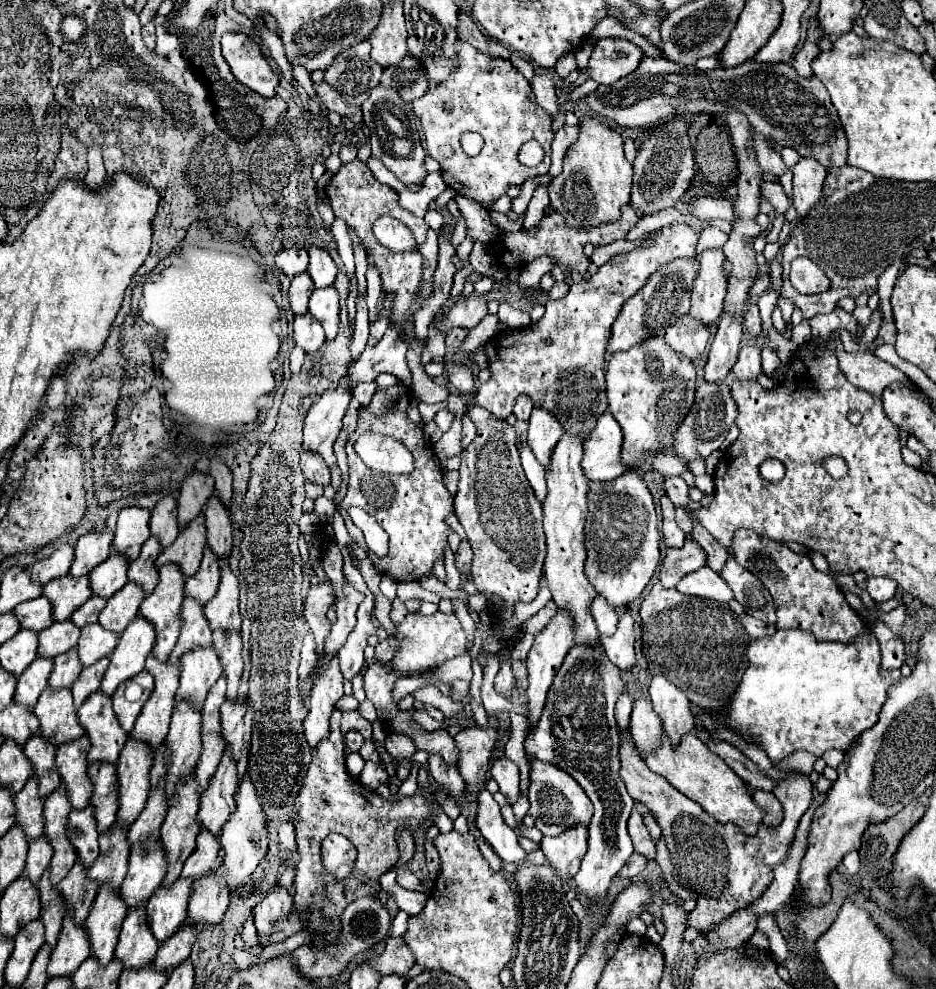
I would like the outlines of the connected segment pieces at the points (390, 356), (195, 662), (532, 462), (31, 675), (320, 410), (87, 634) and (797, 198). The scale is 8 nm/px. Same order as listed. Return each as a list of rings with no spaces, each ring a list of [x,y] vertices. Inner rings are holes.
[[[389,327],[383,339],[375,347],[367,347],[361,357],[347,369],[343,383],[349,383],[349,389],[353,389],[355,383],[371,383],[379,373],[389,371],[411,385],[411,373],[405,361],[405,353],[407,345],[399,339],[399,333]]]
[[[195,647],[189,655],[181,657],[181,677],[175,701],[187,701],[195,709],[201,709],[207,691],[221,677],[221,673],[223,669],[213,647]]]
[[[523,445],[523,449],[521,449],[521,465],[525,469],[525,475],[527,475],[529,483],[531,483],[537,499],[541,499],[541,503],[543,503],[545,493],[547,493],[547,487],[545,487],[545,469],[543,469],[541,463],[537,463],[533,451],[527,445]]]
[[[35,659],[25,673],[17,679],[17,689],[13,695],[13,701],[19,705],[25,705],[29,709],[35,707],[41,691],[47,687],[47,679],[49,673],[53,669],[53,661],[51,659]]]
[[[339,385],[333,391],[325,391],[321,399],[309,409],[303,429],[303,451],[319,453],[327,465],[337,459],[333,455],[333,443],[341,431],[341,419],[349,405],[351,391]]]
[[[99,623],[83,627],[79,643],[77,643],[77,653],[79,653],[81,665],[89,667],[89,665],[97,663],[99,659],[107,657],[109,653],[113,653],[117,641],[119,641],[119,635],[103,629]]]
[[[801,157],[793,165],[793,207],[797,217],[805,217],[821,199],[827,169],[811,157]]]

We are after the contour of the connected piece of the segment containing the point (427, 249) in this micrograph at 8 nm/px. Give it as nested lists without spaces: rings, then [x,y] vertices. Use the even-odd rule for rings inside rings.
[[[433,229],[427,231],[427,239],[423,245],[419,245],[419,251],[423,255],[423,295],[431,295],[431,277],[437,267],[437,233]]]

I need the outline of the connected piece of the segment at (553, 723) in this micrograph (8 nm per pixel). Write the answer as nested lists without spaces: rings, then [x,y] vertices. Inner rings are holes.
[[[571,647],[549,687],[543,715],[525,739],[525,749],[529,753],[569,773],[585,789],[595,807],[589,823],[589,849],[581,861],[581,869],[573,877],[577,893],[587,897],[587,915],[591,917],[585,949],[591,947],[591,937],[605,925],[609,915],[605,907],[609,883],[633,853],[633,843],[627,835],[627,819],[635,801],[629,797],[619,777],[619,727],[613,717],[615,701],[621,693],[623,681],[619,669],[609,663],[601,647]]]

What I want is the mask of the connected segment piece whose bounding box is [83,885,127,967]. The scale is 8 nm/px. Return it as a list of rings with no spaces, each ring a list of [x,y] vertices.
[[[109,885],[101,887],[83,925],[91,943],[91,957],[97,959],[101,967],[109,965],[109,961],[113,959],[113,951],[125,915],[127,909],[119,893],[113,891]]]

